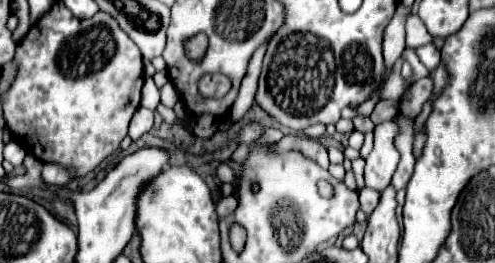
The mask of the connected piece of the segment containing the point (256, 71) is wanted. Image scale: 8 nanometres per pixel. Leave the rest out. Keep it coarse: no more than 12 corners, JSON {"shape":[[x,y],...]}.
{"shape":[[265,47],[249,63],[231,121],[241,121],[251,111],[261,75]]}

